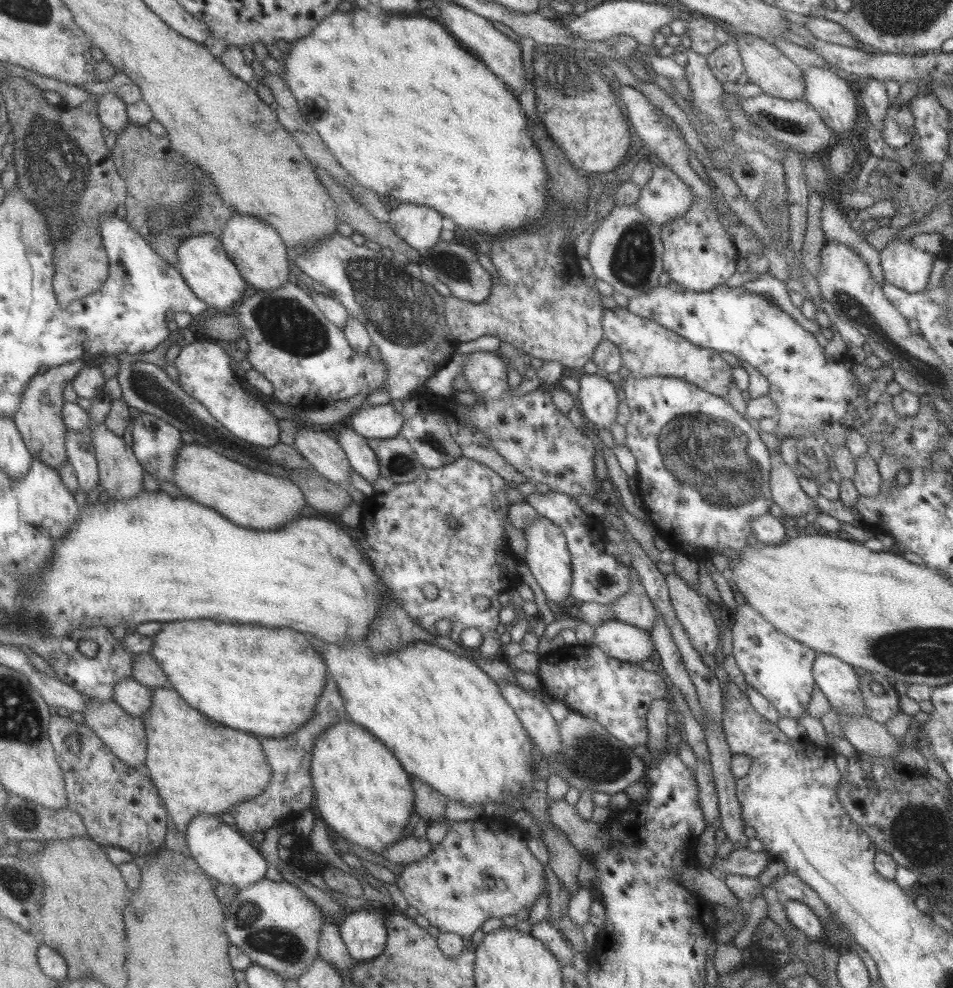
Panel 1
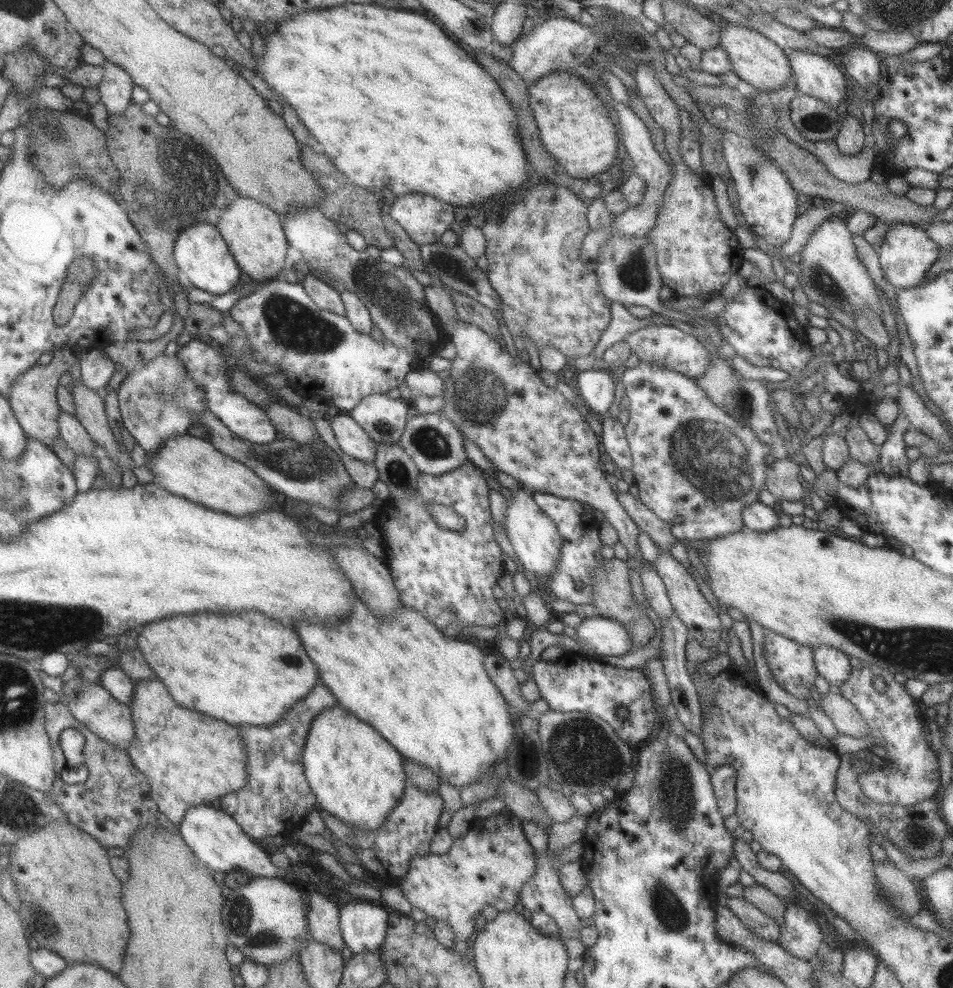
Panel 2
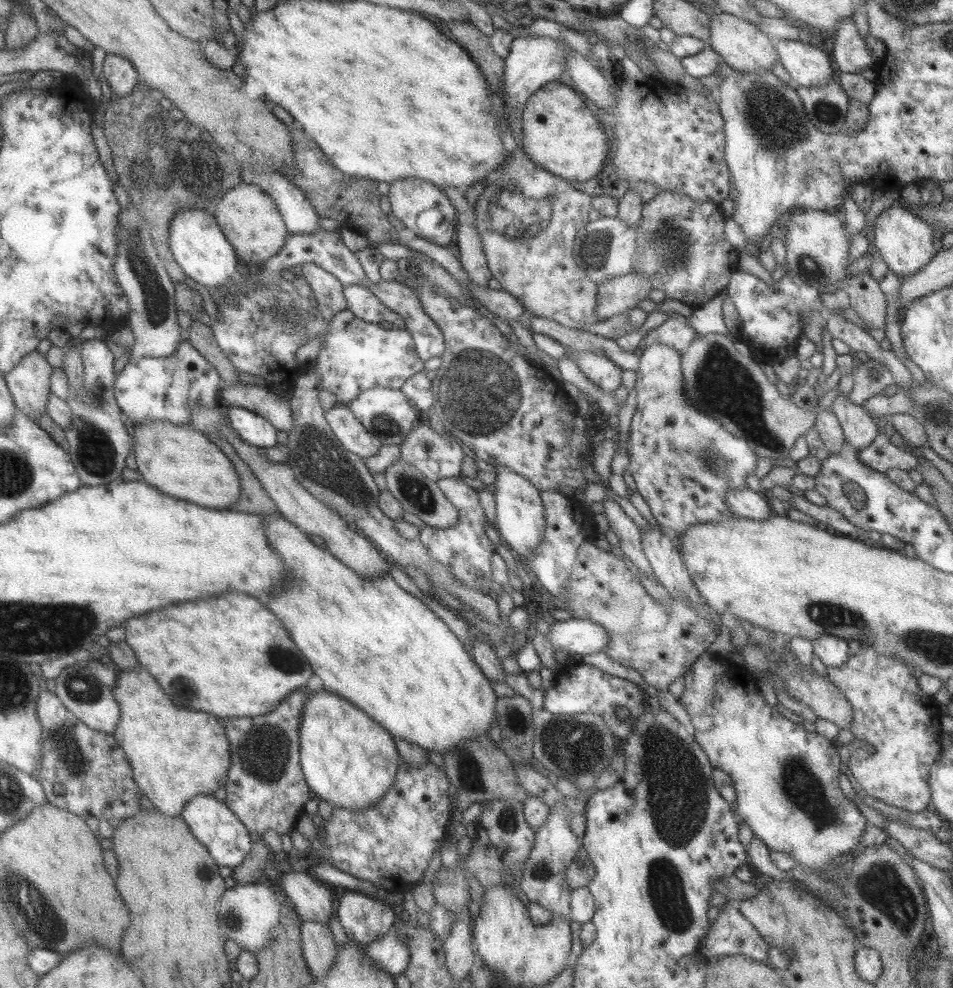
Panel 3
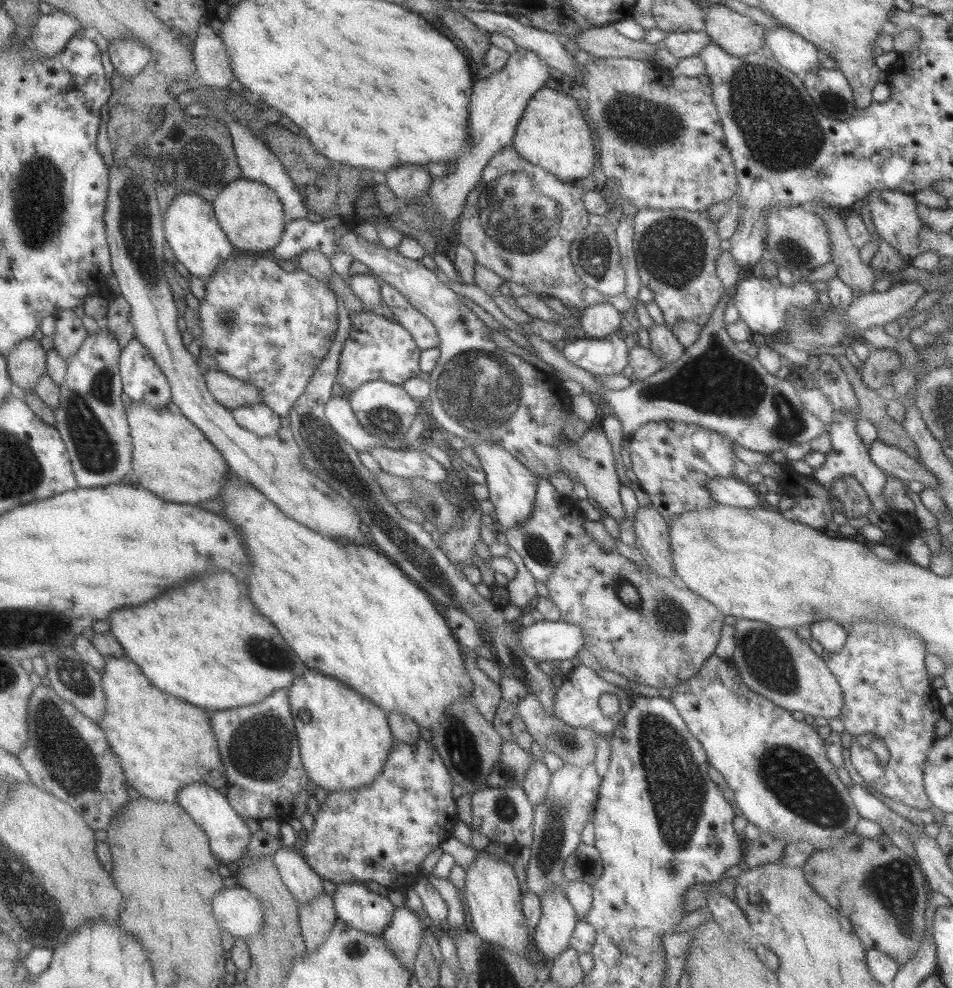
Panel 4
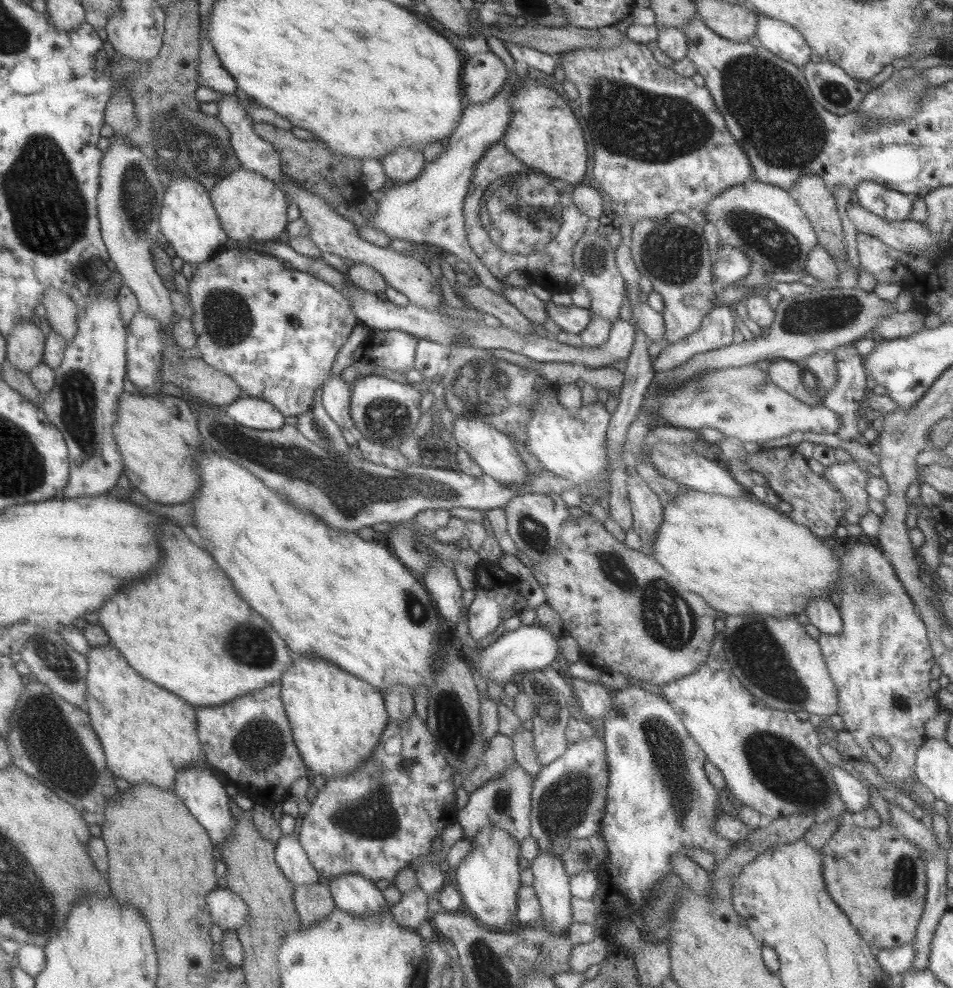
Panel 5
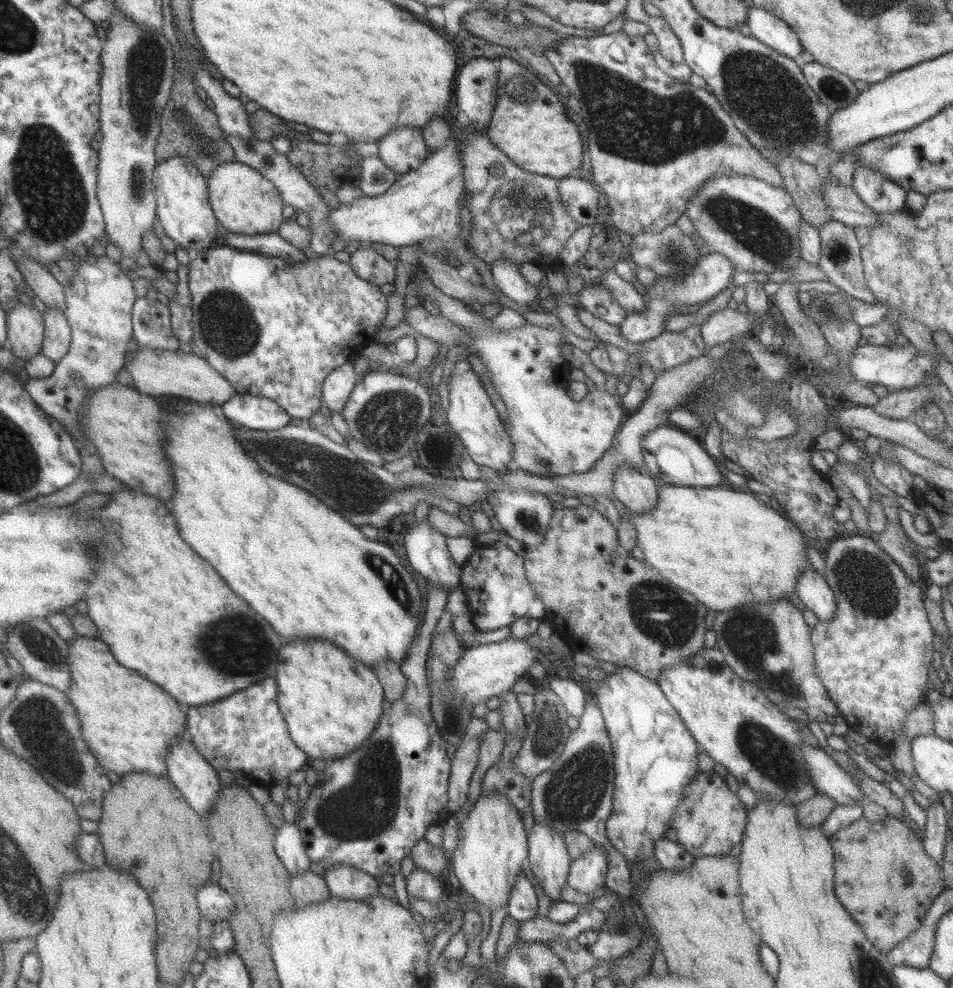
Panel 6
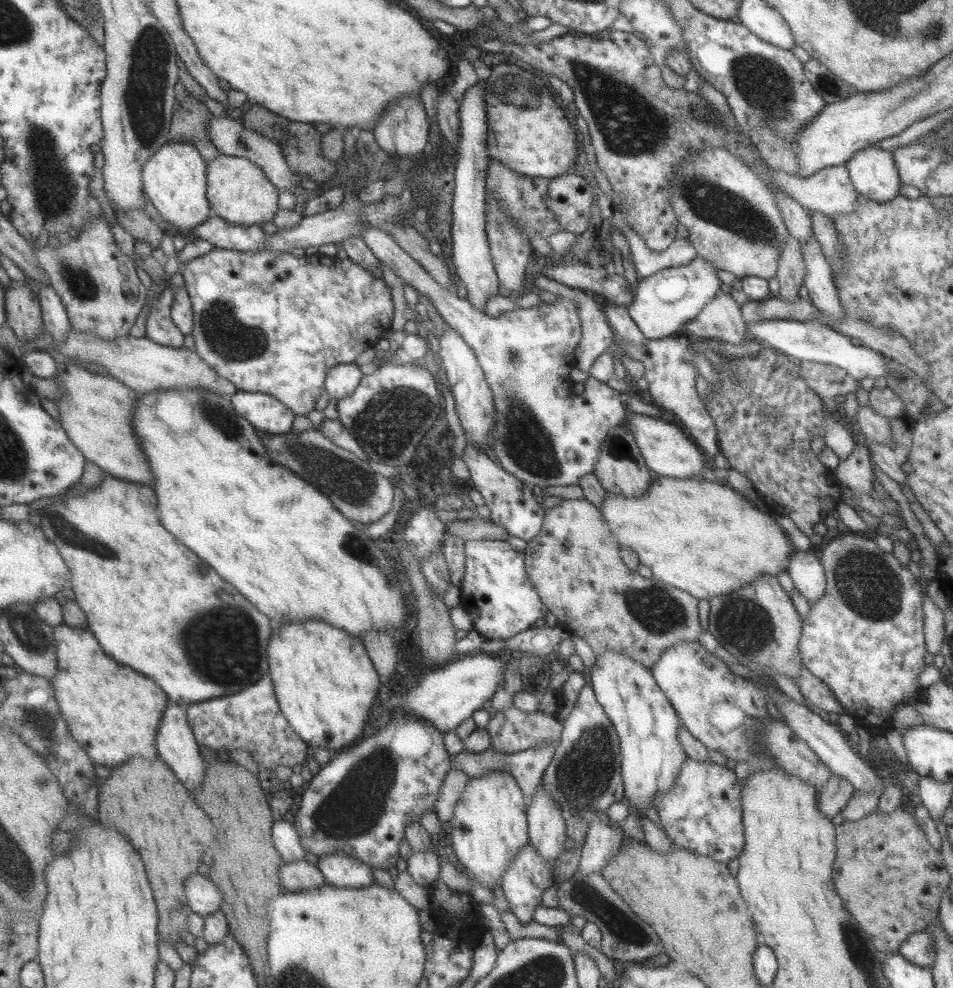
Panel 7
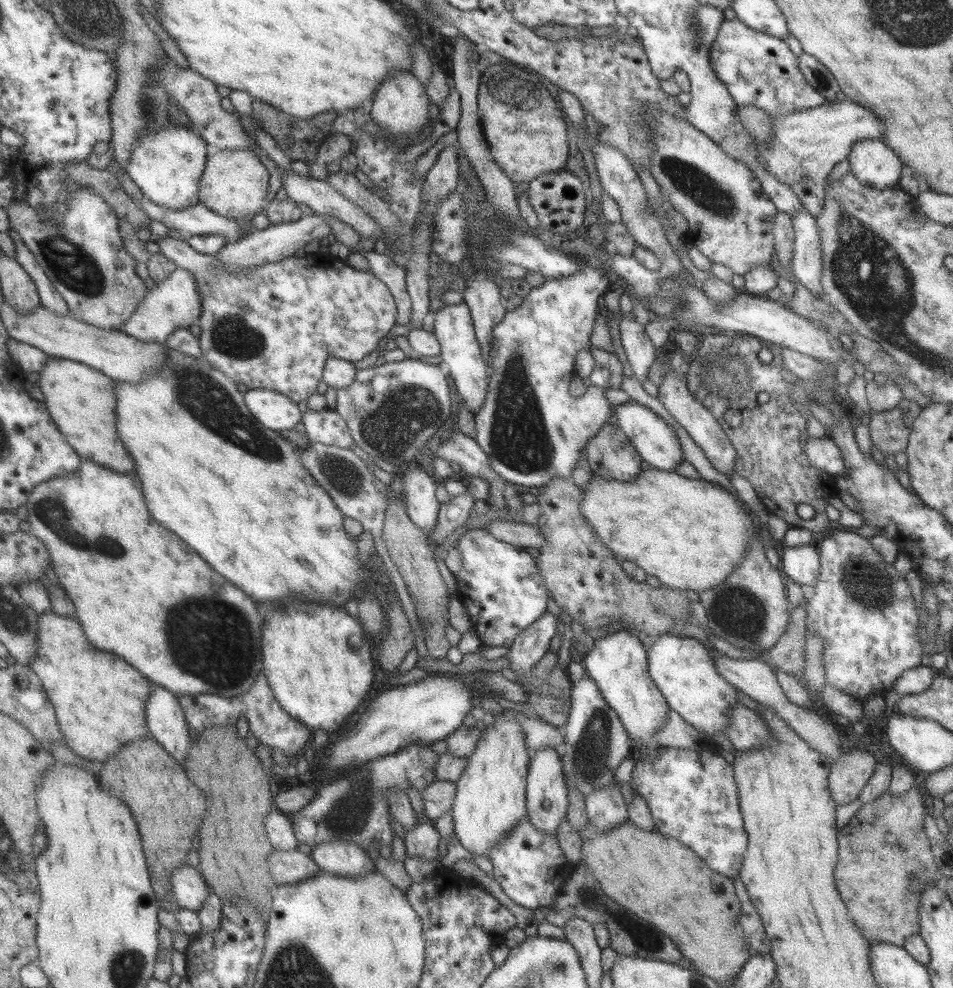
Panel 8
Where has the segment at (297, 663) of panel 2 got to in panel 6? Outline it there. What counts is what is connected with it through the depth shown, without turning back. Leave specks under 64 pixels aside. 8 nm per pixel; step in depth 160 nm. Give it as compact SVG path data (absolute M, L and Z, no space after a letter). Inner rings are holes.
M122 485L122 488L110 493L110 499L106 505L88 512L90 517L97 519L102 524L103 534L107 538L107 546L111 546L111 548L109 550L97 550L97 556L101 558L101 562L97 564L95 576L89 578L89 592L87 592L85 600L88 608L87 615L97 627L97 638L101 639L109 647L111 654L121 666L136 671L140 676L154 682L165 692L168 692L178 703L187 704L190 707L215 702L233 694L235 691L251 686L253 682L257 682L261 678L274 677L275 661L277 659L275 658L275 648L277 650L281 648L279 636L271 630L271 626L265 620L261 620L261 616L257 616L239 596L235 596L231 592L225 581L206 560L203 560L189 545L179 538L179 532L177 532L177 526L175 526L176 520L167 509L165 503ZM97 578L99 578L99 586L103 586L101 592L97 592Z

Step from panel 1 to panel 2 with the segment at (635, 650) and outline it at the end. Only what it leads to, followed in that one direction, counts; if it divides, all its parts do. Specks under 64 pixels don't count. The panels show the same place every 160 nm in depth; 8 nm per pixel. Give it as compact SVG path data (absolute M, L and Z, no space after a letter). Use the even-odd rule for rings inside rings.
M585 617L577 628L577 635L581 642L587 644L594 652L594 656L621 656L630 650L630 636L626 628L617 621L605 617Z

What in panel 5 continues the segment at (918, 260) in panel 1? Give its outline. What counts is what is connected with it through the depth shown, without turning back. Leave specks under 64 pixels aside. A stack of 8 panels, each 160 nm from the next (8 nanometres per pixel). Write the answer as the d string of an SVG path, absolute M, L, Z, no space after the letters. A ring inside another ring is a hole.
M862 180L857 184L853 190L853 199L867 212L889 222L907 219L913 205L912 197L870 180Z

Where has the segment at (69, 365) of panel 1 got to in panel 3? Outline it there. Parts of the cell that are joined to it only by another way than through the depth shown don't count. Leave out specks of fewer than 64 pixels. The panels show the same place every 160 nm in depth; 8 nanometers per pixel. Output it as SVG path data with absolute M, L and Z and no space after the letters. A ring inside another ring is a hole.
M37 353L26 354L5 376L6 387L17 411L37 422L45 413L52 367Z

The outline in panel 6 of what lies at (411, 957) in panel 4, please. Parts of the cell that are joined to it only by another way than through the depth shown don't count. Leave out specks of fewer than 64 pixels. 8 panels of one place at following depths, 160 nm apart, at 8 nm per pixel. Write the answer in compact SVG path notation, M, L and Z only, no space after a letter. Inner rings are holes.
M414 867L414 870L405 878L405 887L408 899L419 899L424 903L439 903L447 886L433 879L428 872Z

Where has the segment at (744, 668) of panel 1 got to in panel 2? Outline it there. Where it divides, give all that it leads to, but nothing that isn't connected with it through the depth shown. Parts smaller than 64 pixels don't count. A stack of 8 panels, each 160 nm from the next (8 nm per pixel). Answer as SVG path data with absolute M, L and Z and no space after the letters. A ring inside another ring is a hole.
M765 629L761 648L765 664L777 685L798 700L807 700L809 687L817 677L812 659L814 649Z

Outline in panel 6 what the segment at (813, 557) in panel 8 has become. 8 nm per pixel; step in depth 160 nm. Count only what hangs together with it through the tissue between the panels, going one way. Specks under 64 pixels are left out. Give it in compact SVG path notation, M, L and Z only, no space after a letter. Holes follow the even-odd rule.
M811 565L806 566L797 577L795 590L799 600L818 621L831 620L834 617L836 609L834 594L824 577L815 573Z

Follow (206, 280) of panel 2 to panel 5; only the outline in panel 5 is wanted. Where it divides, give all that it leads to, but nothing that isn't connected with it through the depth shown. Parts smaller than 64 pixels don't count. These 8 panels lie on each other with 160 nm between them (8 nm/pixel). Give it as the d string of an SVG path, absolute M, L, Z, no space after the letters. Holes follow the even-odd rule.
M173 176L165 186L158 218L160 234L168 240L175 256L191 266L207 262L225 249L228 236L219 224L205 187L186 176Z

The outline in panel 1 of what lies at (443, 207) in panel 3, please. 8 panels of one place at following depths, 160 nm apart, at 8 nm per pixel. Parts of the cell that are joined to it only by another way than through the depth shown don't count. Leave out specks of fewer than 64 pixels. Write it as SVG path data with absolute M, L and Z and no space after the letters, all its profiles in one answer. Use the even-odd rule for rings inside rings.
M400 203L389 211L387 224L403 242L421 252L439 240L441 219L432 208Z

